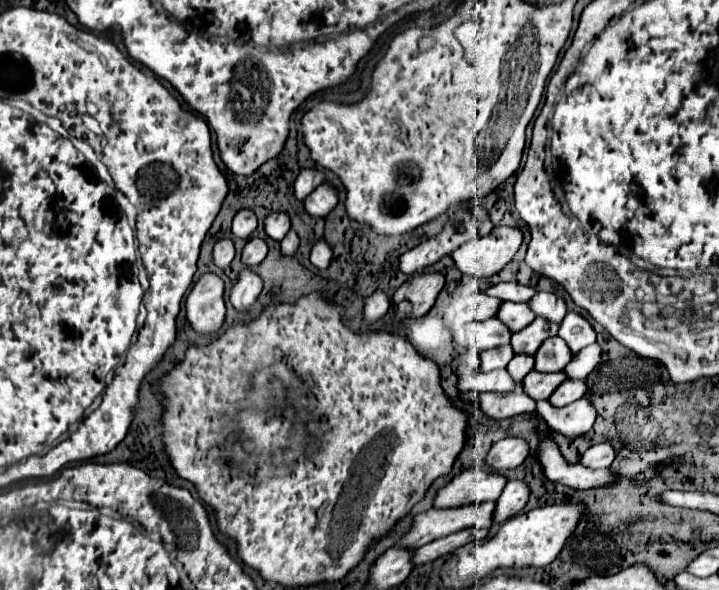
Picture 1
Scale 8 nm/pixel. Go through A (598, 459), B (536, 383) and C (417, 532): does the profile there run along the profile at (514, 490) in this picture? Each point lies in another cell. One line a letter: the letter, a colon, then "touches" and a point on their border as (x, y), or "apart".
A: apart
B: apart
C: touches (492, 513)

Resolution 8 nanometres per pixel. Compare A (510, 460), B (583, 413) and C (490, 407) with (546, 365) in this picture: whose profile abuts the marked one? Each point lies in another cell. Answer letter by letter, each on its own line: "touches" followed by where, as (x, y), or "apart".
A: apart
B: apart
C: apart

